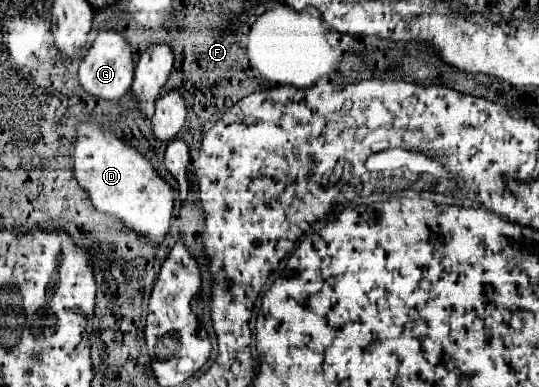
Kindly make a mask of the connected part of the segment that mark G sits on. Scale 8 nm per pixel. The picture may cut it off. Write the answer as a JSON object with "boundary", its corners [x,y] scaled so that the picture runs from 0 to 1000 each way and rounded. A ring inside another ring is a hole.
{"boundary":[[[186,83],[174,114],[167,119],[163,140],[148,160],[145,207],[156,238],[163,238],[167,248],[219,264],[241,233],[249,207],[249,160],[245,160],[245,129],[237,109],[215,83]]]}

